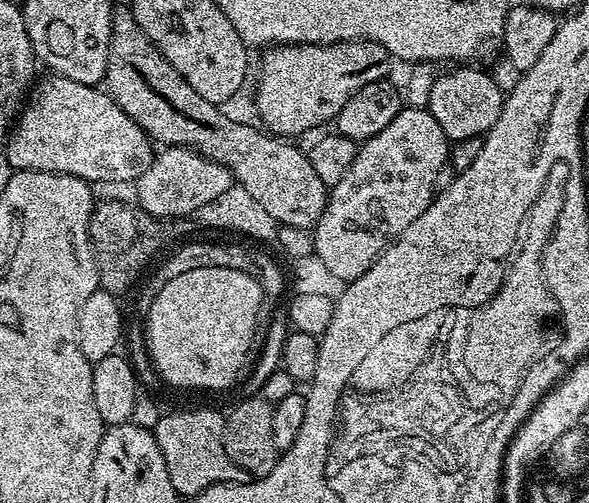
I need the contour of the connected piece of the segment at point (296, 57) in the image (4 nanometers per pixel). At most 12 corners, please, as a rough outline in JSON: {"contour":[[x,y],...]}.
{"contour":[[368,39],[268,46],[258,122],[276,137],[330,124],[388,78]]}

